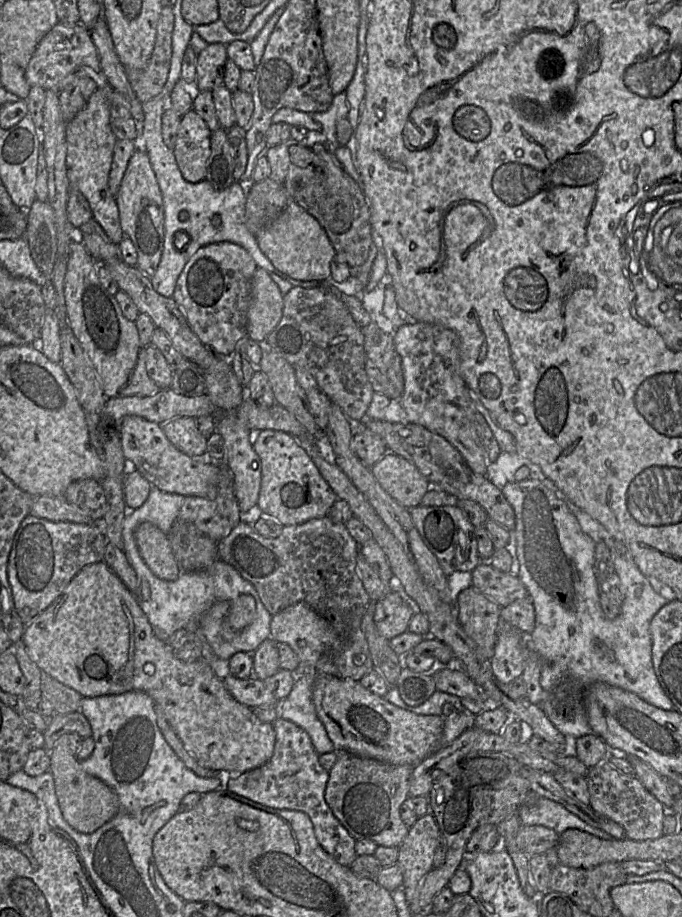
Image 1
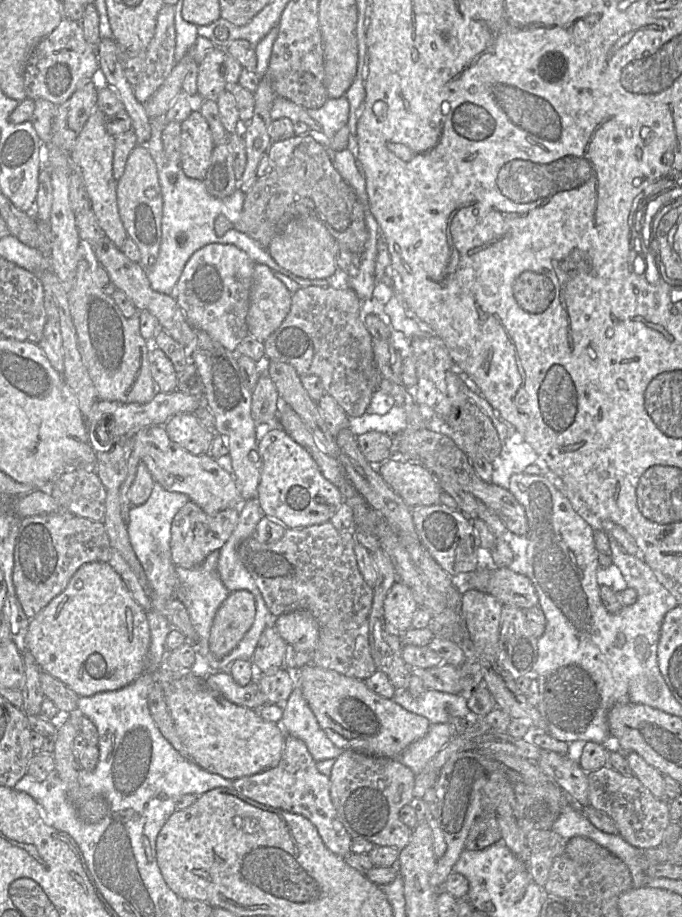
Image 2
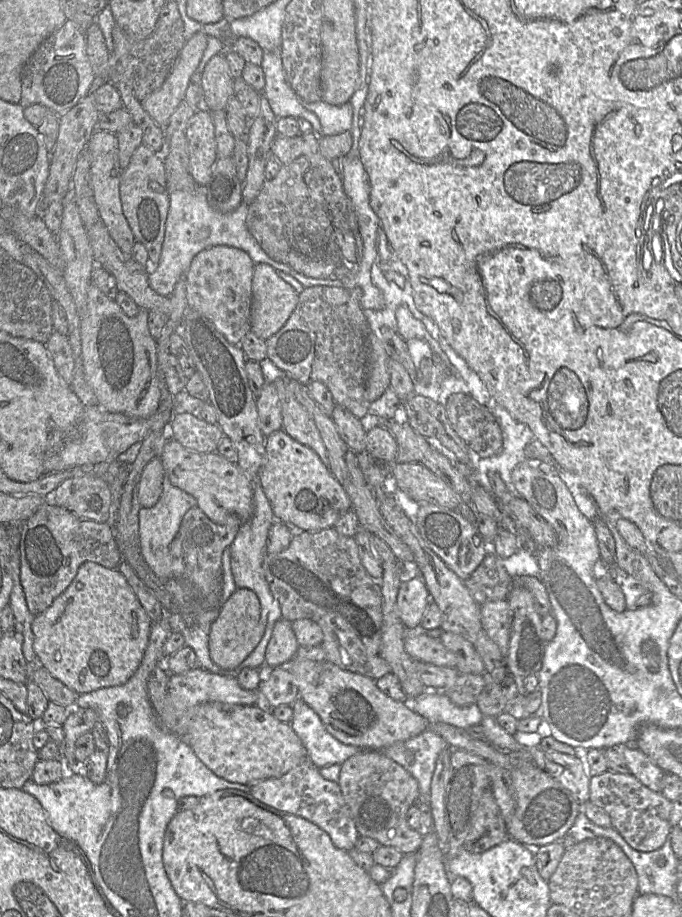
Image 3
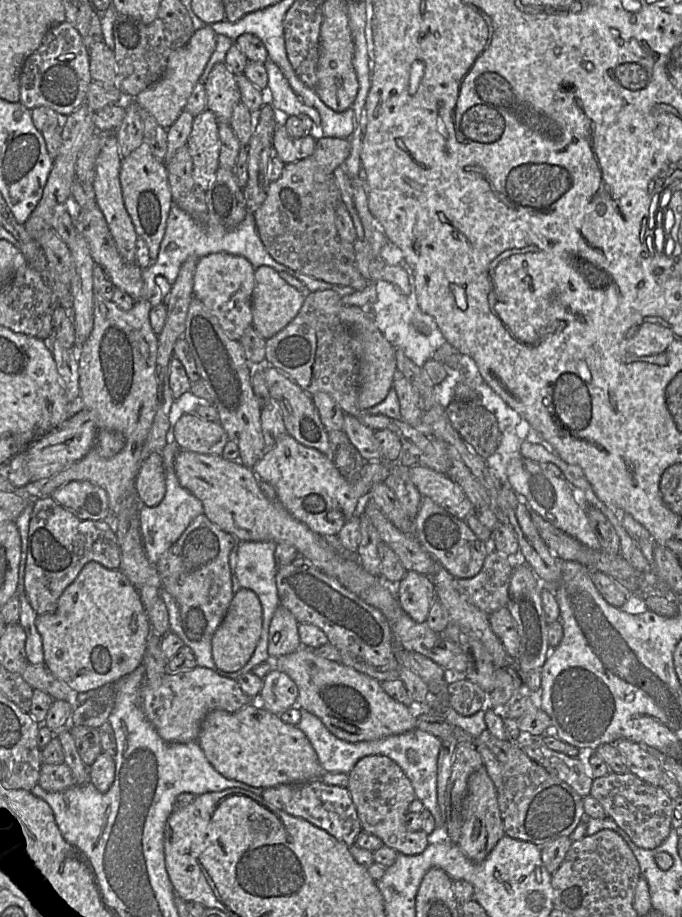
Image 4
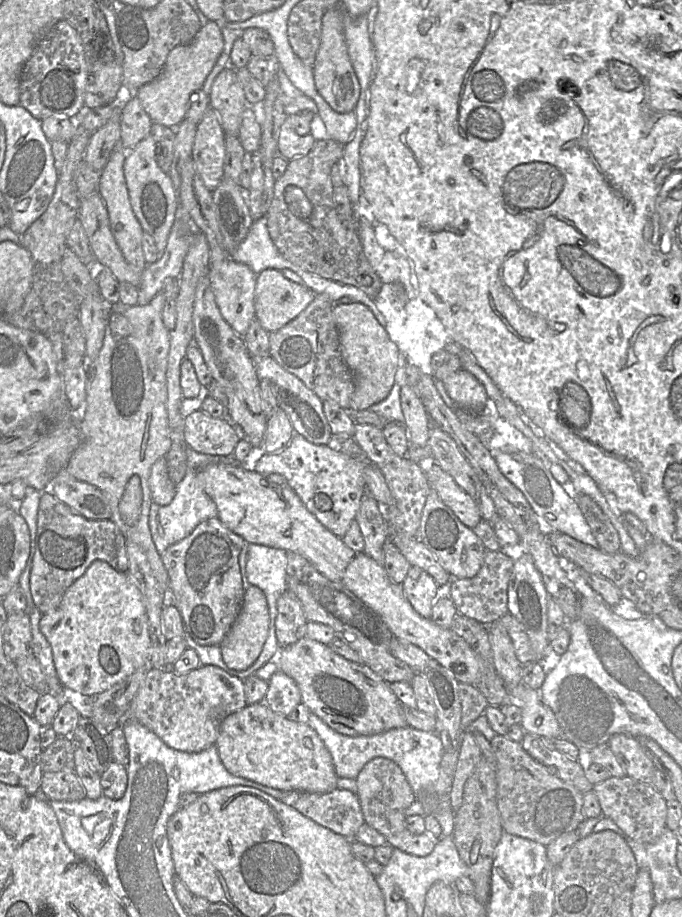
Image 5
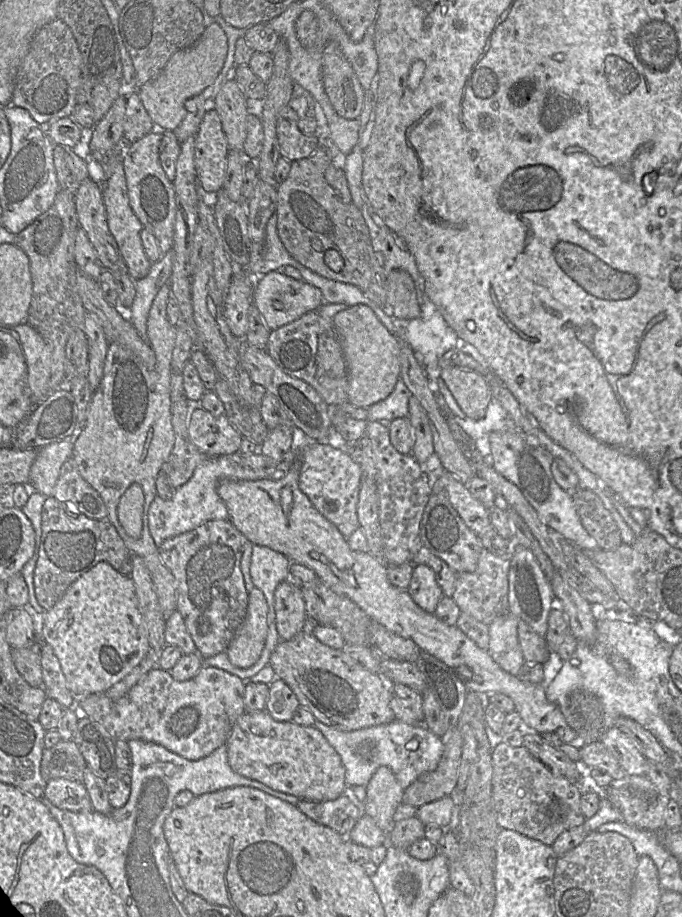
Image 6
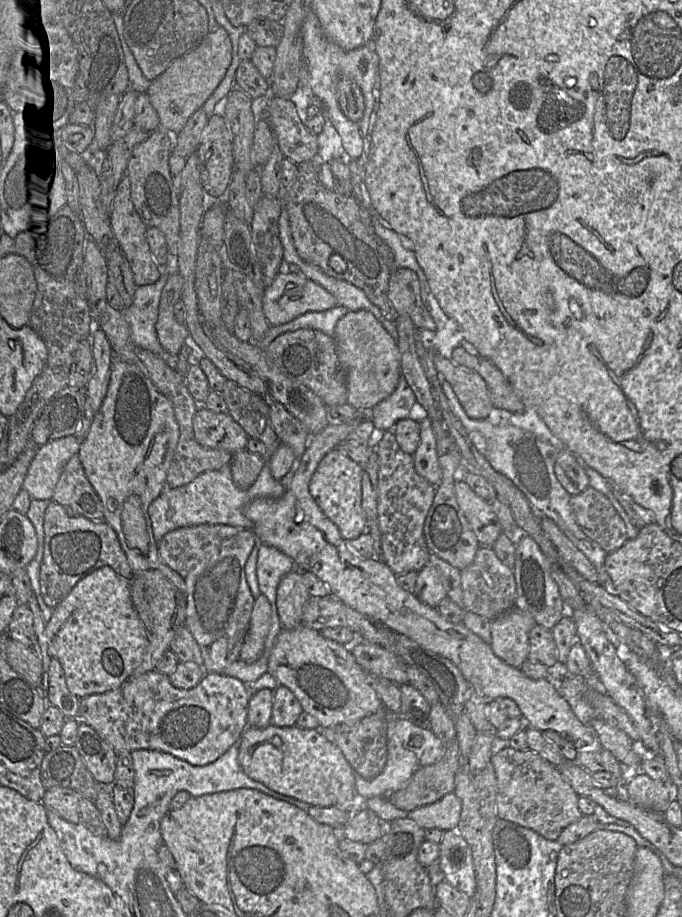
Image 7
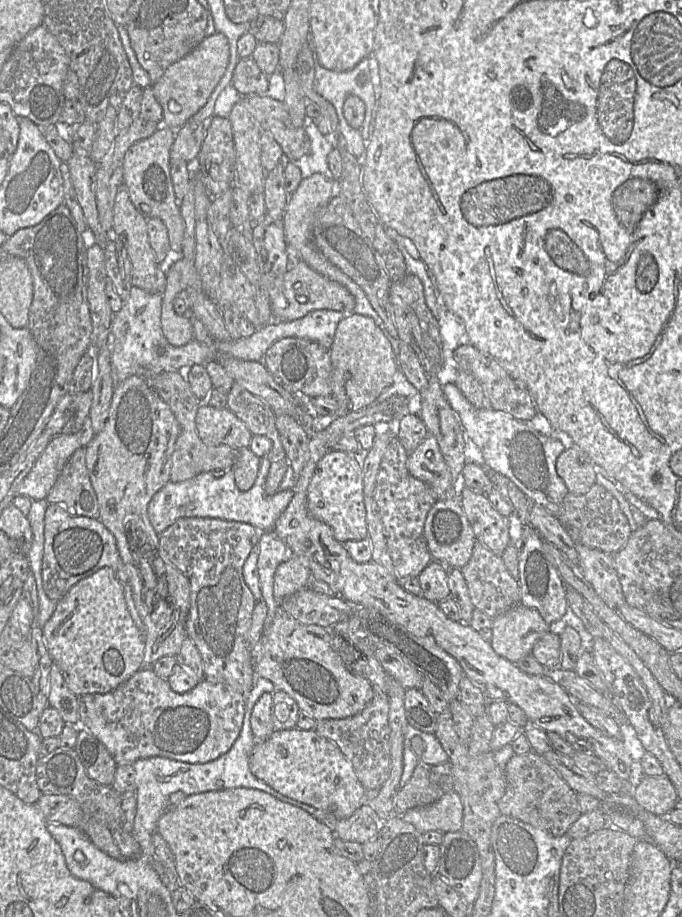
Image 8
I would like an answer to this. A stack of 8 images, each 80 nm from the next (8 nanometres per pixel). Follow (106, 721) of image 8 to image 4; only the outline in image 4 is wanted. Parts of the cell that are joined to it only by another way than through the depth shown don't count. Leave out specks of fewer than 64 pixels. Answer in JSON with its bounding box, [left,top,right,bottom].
[141,666,252,742]

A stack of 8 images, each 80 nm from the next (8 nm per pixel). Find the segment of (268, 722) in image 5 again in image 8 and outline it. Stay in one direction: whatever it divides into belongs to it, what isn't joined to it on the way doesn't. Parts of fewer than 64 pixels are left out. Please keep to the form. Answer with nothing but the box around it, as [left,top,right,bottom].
[249,727,366,819]

